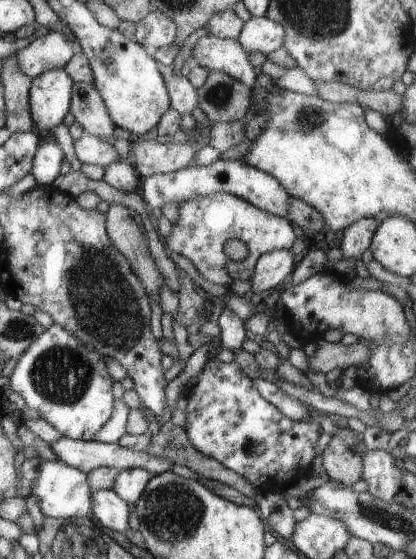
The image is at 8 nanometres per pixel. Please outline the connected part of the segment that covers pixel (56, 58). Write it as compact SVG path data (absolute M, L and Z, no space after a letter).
M50 31L45 35L35 39L29 46L16 51L16 60L18 60L18 70L30 78L36 78L48 70L64 69L64 66L72 60L72 57L80 48L77 40L72 40L66 36L66 32Z

